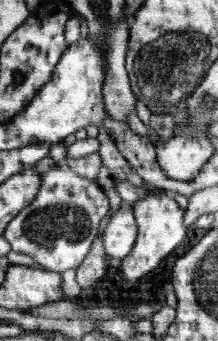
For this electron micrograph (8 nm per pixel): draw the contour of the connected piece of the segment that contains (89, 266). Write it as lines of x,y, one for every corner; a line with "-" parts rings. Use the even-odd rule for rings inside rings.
100,233
94,239
86,259
75,269
76,281
82,288
92,287
102,279
108,267
104,247
104,233

